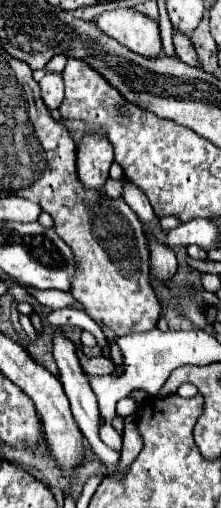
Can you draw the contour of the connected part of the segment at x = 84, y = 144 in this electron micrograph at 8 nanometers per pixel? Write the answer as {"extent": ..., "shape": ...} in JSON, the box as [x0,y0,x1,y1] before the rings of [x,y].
{"extent":[78,133,114,189],"shape":[[[86,133],[78,143],[78,177],[88,189],[104,189],[114,161],[112,143],[98,133]]]}

